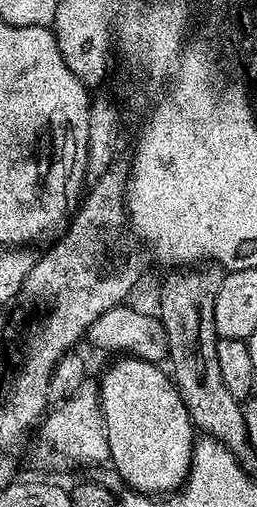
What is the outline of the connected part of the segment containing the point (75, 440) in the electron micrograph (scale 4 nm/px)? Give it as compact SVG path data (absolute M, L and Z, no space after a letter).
M86 380L65 402L49 409L39 423L40 439L36 442L36 454L52 466L68 466L71 462L89 462L96 466L110 459L108 429L100 411L100 392L97 383Z

